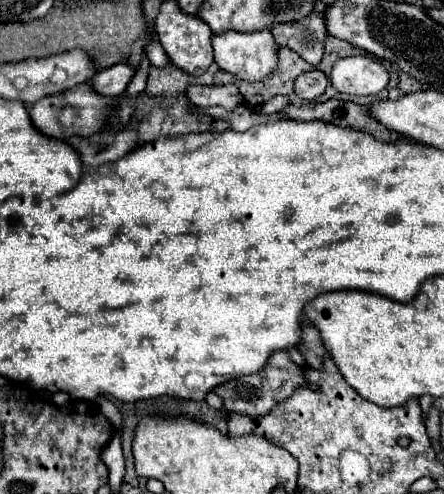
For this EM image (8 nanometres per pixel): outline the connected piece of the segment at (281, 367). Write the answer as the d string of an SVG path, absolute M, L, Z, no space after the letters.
M278 351L276 355L272 355L268 359L268 365L260 373L230 379L230 381L216 387L216 395L222 397L224 409L228 413L240 413L240 415L248 415L248 417L262 417L264 411L270 411L272 407L280 405L298 387L304 387L304 385L306 385L304 369L300 365L296 365L286 351Z

